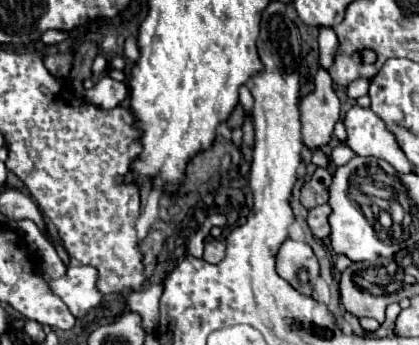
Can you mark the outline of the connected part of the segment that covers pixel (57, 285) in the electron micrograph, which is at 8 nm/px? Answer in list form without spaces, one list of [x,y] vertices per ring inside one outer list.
[[[71,266],[65,276],[51,280],[49,286],[53,292],[67,304],[75,318],[85,316],[87,310],[95,308],[101,302],[101,292],[97,292],[97,270],[93,266]]]

